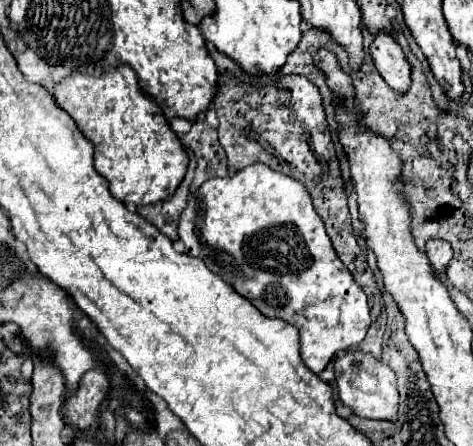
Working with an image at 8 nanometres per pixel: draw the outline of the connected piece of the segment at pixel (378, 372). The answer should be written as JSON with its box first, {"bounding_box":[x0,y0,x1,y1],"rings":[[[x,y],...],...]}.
{"bounding_box":[334,352,398,422],"rings":[[[346,352],[342,358],[334,362],[334,370],[336,370],[340,402],[348,406],[356,416],[372,420],[390,420],[390,422],[396,420],[398,388],[396,388],[396,376],[388,366],[384,366],[370,354]]]}

